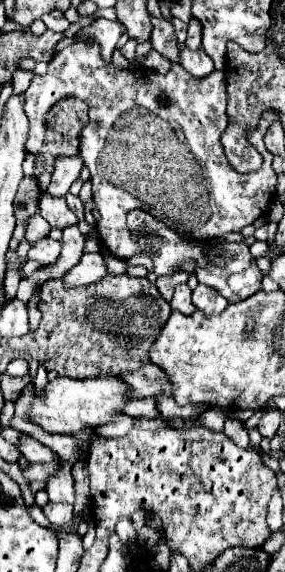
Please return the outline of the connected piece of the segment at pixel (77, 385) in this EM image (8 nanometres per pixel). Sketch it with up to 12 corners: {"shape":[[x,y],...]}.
{"shape":[[56,378],[30,416],[78,436],[132,400],[120,378]]}

